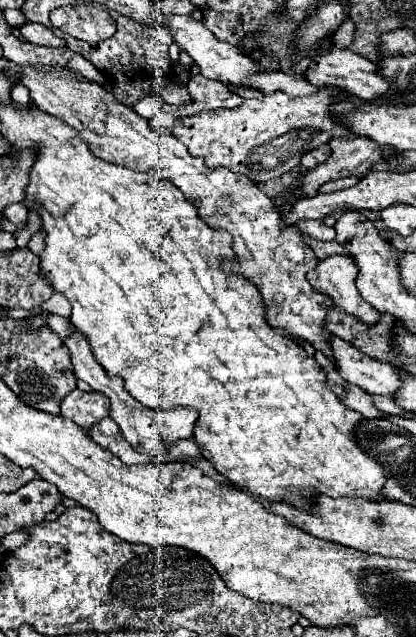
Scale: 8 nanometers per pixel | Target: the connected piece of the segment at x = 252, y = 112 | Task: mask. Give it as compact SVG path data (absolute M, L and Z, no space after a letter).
M329 87L309 97L267 93L263 99L247 99L233 109L215 109L191 117L159 113L151 119L151 125L169 129L193 155L205 157L207 167L227 167L255 183L265 183L267 179L297 169L301 157L309 149L329 143L333 137L349 135L349 129L341 129L341 125L329 117L329 101L333 101L333 93L345 93L345 89Z

